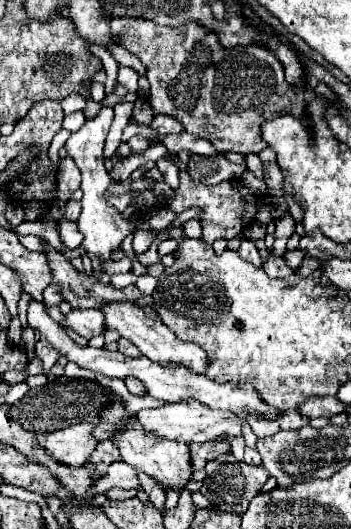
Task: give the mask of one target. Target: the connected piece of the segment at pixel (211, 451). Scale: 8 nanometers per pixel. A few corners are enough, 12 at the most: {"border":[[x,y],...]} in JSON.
{"border":[[189,444],[193,470],[201,470],[209,460],[229,452],[229,444]]}

